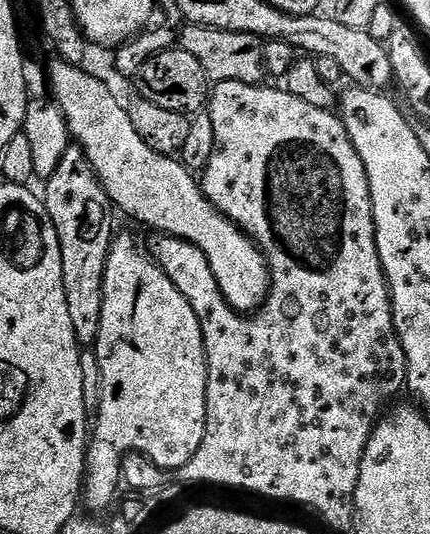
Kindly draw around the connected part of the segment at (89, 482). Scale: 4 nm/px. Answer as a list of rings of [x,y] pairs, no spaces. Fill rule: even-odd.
[[[118,232],[113,238],[109,249],[109,258],[103,279],[103,319],[99,323],[99,335],[95,342],[95,352],[99,359],[99,375],[101,376],[101,394],[97,400],[95,416],[91,421],[91,440],[85,454],[85,484],[83,486],[83,505],[94,514],[101,513],[113,505],[117,497],[117,488],[122,488],[121,463],[130,453],[139,453],[142,457],[153,462],[159,469],[176,471],[185,468],[186,463],[193,458],[195,451],[205,438],[205,420],[207,419],[207,383],[209,382],[209,361],[205,358],[205,340],[199,319],[195,311],[191,311],[191,303],[179,295],[179,287],[167,279],[161,266],[153,260],[148,252],[141,250],[141,245],[129,233]]]

